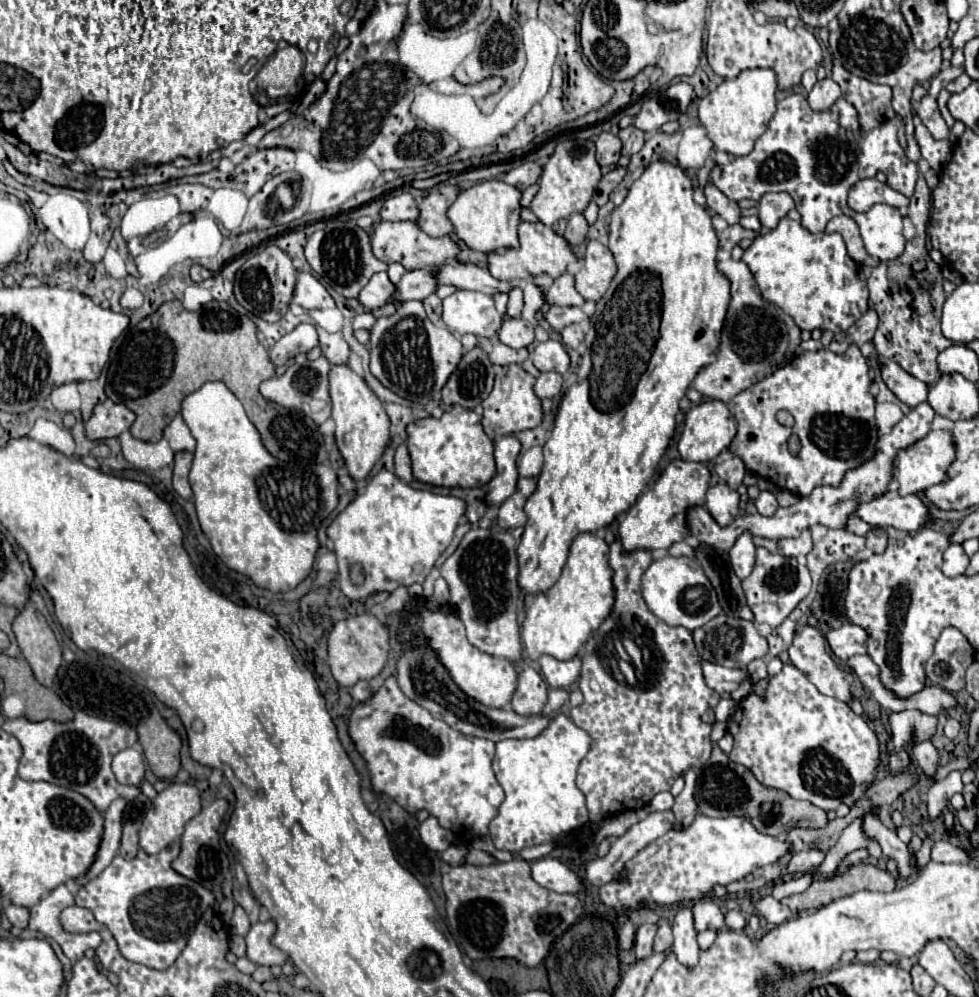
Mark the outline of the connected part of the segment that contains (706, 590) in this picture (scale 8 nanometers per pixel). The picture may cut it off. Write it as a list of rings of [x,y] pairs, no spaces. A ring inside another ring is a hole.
[[[666,554],[664,558],[654,560],[650,568],[642,574],[642,596],[648,608],[668,626],[684,626],[688,630],[694,630],[722,612],[716,592],[702,572],[700,562],[686,556],[676,558]]]

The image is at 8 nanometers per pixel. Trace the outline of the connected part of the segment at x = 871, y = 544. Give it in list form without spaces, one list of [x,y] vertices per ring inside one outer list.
[[[874,528],[866,534],[866,548],[870,548],[872,552],[880,554],[886,550],[886,532],[880,528]]]

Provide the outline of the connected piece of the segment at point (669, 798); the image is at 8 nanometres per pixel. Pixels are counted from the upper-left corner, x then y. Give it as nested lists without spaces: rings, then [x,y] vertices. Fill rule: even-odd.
[[[660,792],[656,794],[650,804],[646,806],[646,812],[656,812],[656,810],[670,810],[674,804],[674,796],[670,792]]]

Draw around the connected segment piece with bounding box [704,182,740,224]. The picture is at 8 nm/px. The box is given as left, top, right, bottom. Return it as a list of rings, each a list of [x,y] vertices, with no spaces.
[[[710,182],[706,184],[704,196],[706,196],[708,208],[710,208],[714,214],[722,216],[728,224],[736,224],[736,222],[740,220],[740,208],[738,208],[738,204],[732,202],[732,200],[728,200],[714,184],[710,184]]]

